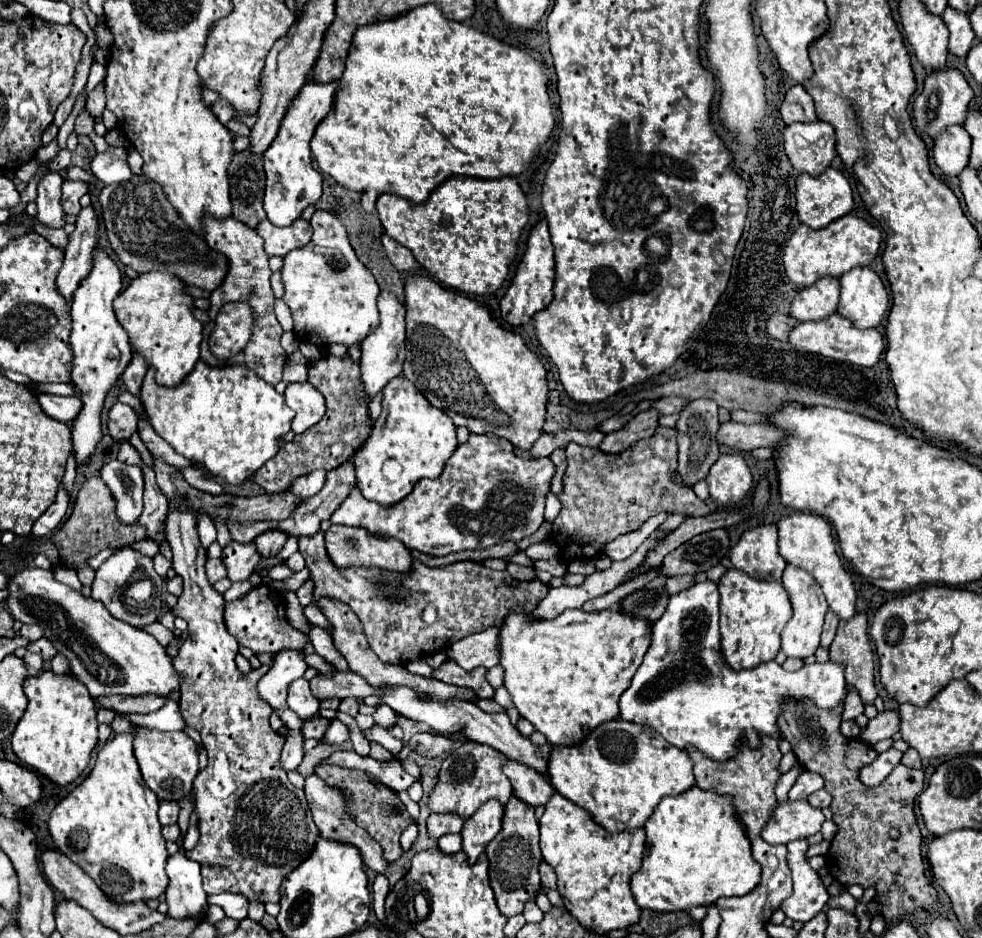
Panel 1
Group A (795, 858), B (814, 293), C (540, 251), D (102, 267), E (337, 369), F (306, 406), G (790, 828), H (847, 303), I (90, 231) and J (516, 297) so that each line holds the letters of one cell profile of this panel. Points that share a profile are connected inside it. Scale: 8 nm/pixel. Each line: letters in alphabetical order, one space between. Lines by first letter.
A
B
C J
D
E
F
G
H
I

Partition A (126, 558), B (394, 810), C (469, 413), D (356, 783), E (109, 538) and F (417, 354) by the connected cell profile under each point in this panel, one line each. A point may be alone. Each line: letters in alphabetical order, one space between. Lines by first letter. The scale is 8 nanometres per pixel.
A
B D
C F
E

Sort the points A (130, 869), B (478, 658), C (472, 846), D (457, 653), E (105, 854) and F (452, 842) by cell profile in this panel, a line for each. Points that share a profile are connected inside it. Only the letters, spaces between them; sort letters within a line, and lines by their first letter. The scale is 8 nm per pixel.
A E
B D
C
F

